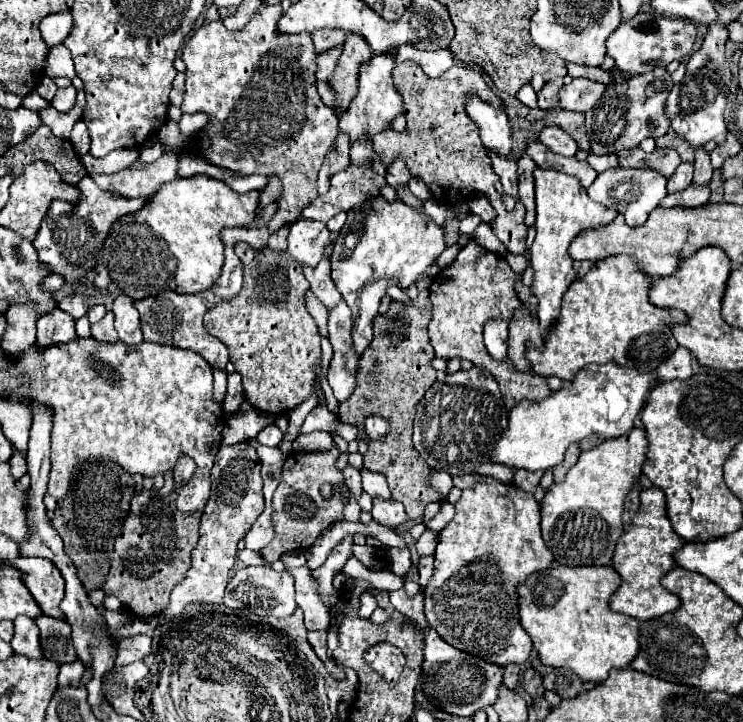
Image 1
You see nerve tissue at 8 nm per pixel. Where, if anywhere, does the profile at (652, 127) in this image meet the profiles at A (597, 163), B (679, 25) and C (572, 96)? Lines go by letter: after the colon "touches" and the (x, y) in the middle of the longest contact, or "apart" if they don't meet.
A: touches (602, 154)
B: touches (648, 71)
C: touches (599, 100)

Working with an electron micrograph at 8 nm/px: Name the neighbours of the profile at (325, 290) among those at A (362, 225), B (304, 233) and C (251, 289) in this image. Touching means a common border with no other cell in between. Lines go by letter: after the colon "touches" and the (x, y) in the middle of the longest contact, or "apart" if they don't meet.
A: touches (334, 282)
B: touches (313, 266)
C: touches (305, 277)

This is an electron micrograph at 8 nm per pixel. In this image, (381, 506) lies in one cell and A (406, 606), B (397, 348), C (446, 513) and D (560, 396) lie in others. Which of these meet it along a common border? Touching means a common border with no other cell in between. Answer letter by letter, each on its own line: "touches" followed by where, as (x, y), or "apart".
A: apart
B: touches (403, 506)
C: apart
D: apart

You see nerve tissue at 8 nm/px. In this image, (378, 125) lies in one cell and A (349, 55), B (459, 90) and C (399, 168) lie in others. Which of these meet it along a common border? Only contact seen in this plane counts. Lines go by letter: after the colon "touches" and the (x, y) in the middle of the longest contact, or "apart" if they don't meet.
A: touches (357, 84)
B: touches (397, 90)
C: apart

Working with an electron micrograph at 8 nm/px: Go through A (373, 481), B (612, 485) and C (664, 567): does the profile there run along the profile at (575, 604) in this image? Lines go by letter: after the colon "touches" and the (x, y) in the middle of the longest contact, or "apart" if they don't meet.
A: apart
B: touches (582, 565)
C: touches (614, 592)

